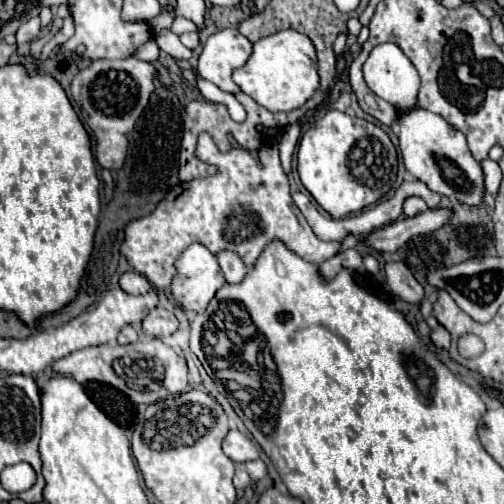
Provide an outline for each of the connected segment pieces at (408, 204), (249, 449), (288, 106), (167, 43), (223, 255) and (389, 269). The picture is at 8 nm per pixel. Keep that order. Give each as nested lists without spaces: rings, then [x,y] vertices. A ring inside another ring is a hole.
[[[413,196],[413,198],[407,198],[405,200],[405,206],[403,206],[405,216],[417,216],[419,212],[425,212],[425,210],[427,210],[427,204],[421,198]]]
[[[231,430],[227,434],[227,438],[223,440],[223,452],[235,464],[243,464],[243,462],[249,462],[249,460],[257,460],[259,458],[259,452],[257,452],[255,444],[245,434],[241,434],[239,430]]]
[[[281,30],[253,42],[253,52],[245,66],[233,72],[235,84],[269,112],[289,112],[301,108],[319,88],[317,54],[309,36],[295,30]]]
[[[161,30],[161,32],[157,32],[157,34],[155,34],[155,42],[157,42],[157,46],[159,46],[163,52],[167,52],[169,56],[173,56],[173,58],[177,58],[177,60],[189,60],[189,58],[191,58],[191,50],[187,50],[187,48],[181,44],[179,36],[173,34],[171,30]]]
[[[231,250],[219,252],[217,260],[219,260],[219,266],[221,266],[221,270],[225,274],[225,280],[229,284],[237,284],[247,274],[247,268],[245,268],[243,260],[239,260],[239,256],[235,256],[235,252],[231,252]]]
[[[389,262],[385,266],[387,284],[393,294],[409,304],[419,304],[423,300],[423,286],[415,280],[413,272],[403,262]]]

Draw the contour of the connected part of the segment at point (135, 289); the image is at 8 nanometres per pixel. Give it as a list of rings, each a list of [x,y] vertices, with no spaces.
[[[125,272],[119,284],[127,294],[147,294],[151,290],[151,284],[145,278],[141,278],[141,274],[135,272]]]

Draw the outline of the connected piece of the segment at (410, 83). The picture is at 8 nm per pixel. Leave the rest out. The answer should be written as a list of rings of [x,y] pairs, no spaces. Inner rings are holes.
[[[379,44],[369,54],[363,66],[365,82],[369,88],[389,104],[397,108],[397,136],[399,150],[405,162],[405,168],[421,182],[425,182],[431,190],[441,196],[449,196],[467,206],[479,206],[483,202],[483,172],[479,162],[471,156],[467,148],[467,140],[463,132],[447,124],[441,116],[417,108],[417,92],[419,92],[419,74],[407,56],[401,52],[397,44]]]

